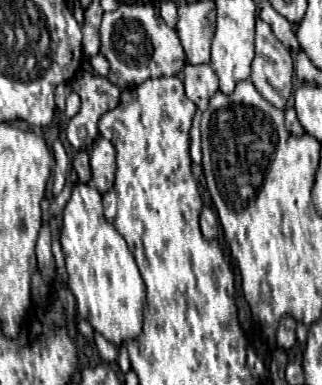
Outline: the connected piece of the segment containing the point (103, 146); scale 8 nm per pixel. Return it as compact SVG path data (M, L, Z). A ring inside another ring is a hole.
M97 137L89 149L89 161L91 161L91 181L93 185L105 193L115 179L115 149L113 145Z

